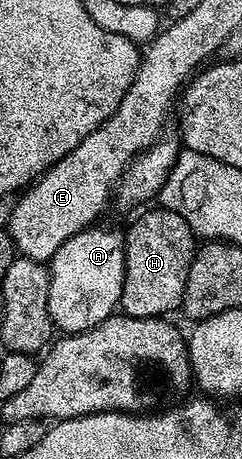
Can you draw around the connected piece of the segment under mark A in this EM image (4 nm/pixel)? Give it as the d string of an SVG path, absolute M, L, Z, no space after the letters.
M92 226L84 232L73 234L57 254L53 254L49 261L49 318L60 333L74 334L88 332L93 326L108 320L116 315L123 298L123 279L125 278L125 246L127 245L124 233L115 228L99 228Z

